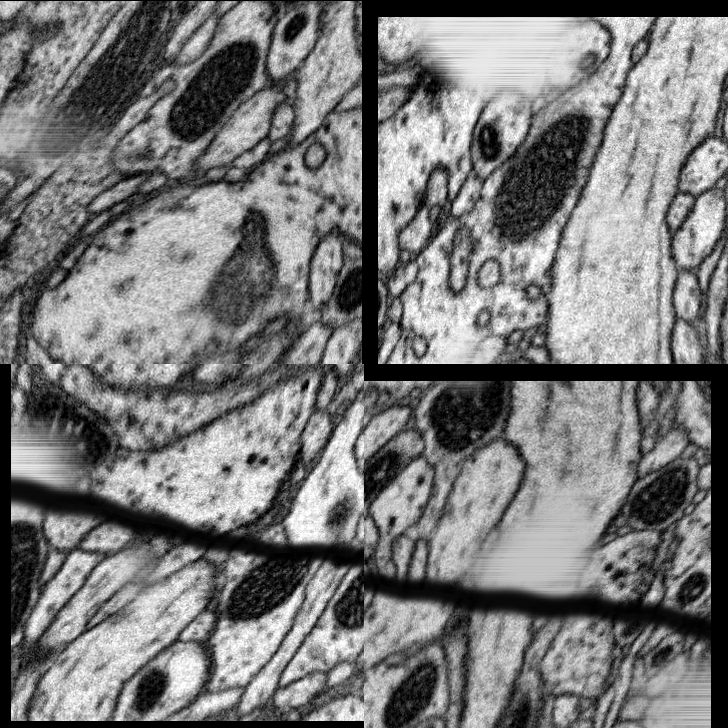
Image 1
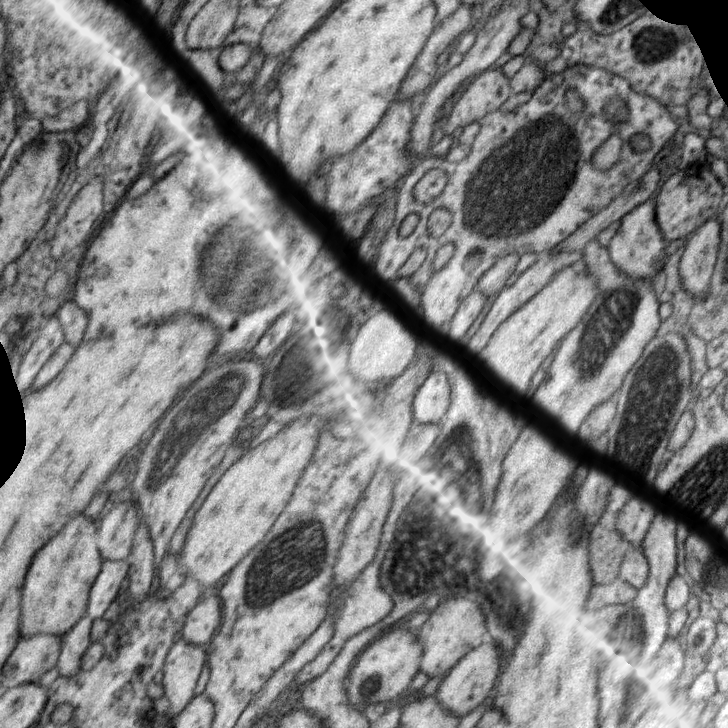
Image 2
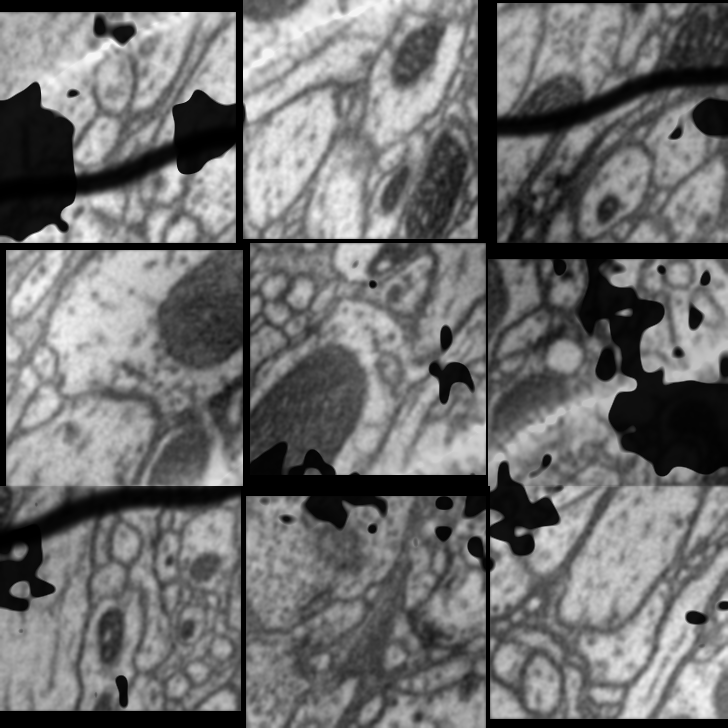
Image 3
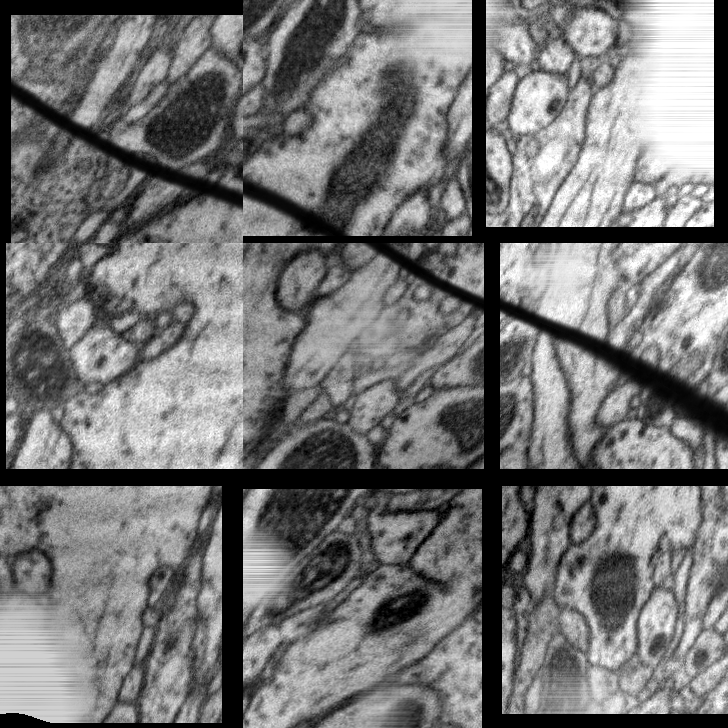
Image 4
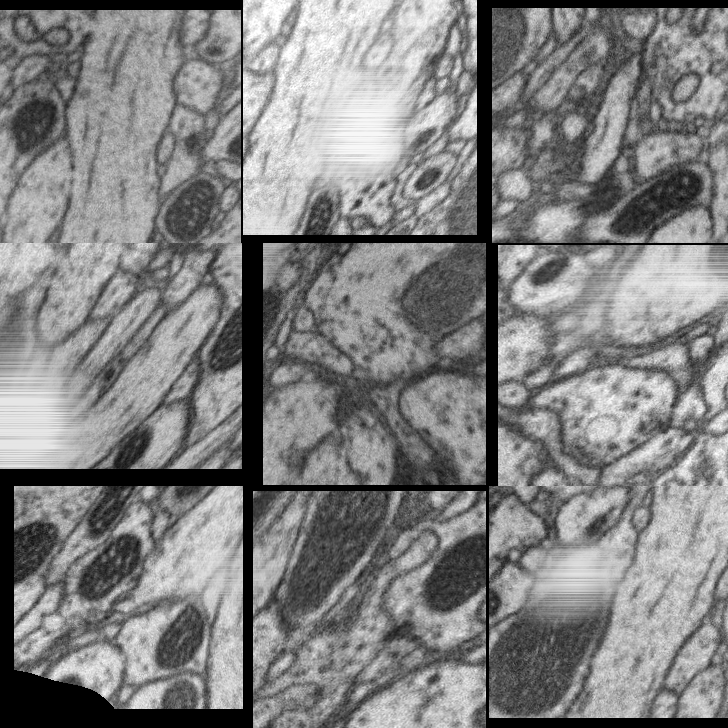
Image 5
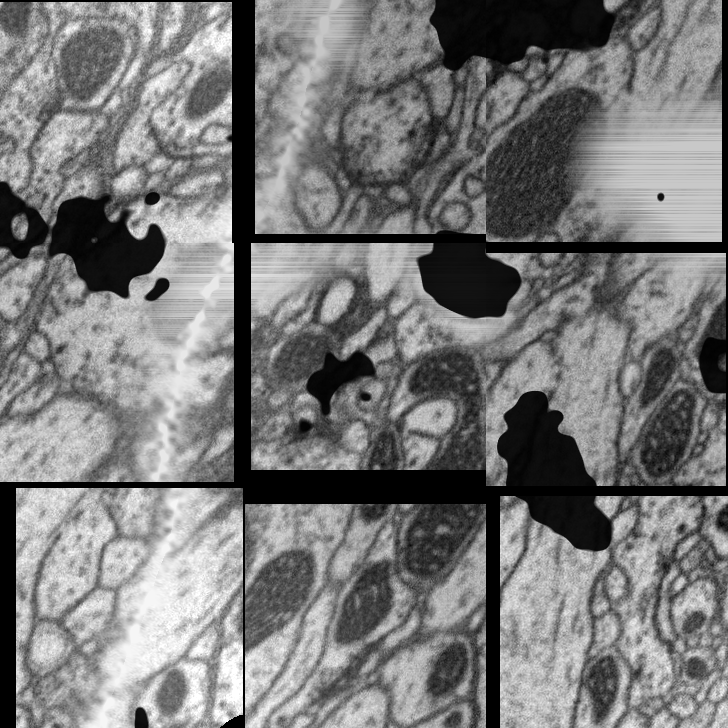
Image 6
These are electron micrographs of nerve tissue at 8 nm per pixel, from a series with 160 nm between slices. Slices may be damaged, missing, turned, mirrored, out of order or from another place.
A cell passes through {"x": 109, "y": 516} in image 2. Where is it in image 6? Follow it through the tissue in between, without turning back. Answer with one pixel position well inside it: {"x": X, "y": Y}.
{"x": 125, "y": 555}

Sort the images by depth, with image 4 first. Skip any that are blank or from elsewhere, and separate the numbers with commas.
4, 1, 5, 6, 3, 2

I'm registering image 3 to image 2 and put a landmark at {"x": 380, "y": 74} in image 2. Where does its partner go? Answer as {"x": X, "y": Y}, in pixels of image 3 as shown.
{"x": 645, "y": 570}

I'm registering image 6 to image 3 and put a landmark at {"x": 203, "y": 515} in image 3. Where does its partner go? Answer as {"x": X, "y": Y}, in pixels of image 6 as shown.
{"x": 705, "y": 564}

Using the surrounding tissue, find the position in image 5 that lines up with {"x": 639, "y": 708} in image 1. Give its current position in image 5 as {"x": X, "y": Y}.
{"x": 399, "y": 226}

